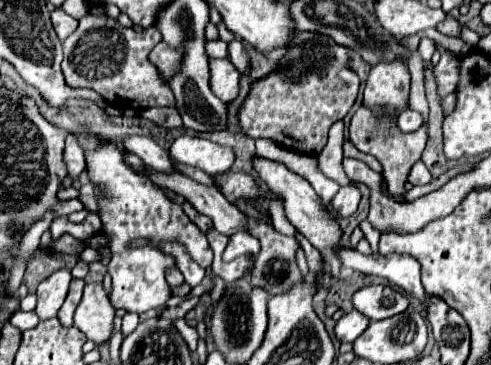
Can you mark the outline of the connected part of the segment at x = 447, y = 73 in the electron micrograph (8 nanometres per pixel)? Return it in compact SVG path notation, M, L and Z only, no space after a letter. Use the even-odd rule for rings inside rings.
M436 45L441 54L440 62L434 66L434 74L438 80L438 92L440 96L448 96L458 88L460 80L460 68L458 68L458 58L440 45Z

